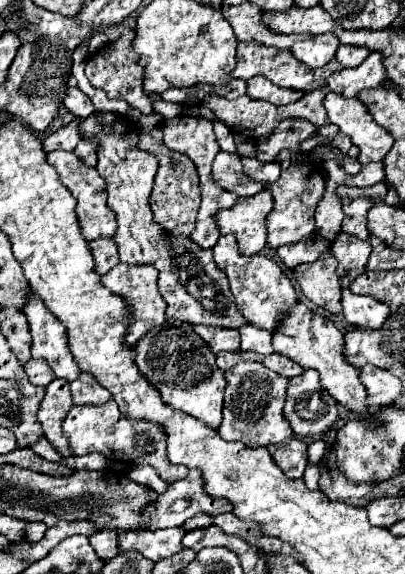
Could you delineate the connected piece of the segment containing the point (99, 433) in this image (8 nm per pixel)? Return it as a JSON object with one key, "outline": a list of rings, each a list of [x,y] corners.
{"outline":[[[110,398],[102,406],[74,406],[64,424],[62,424],[64,434],[70,440],[70,448],[74,454],[84,456],[90,452],[100,452],[106,458],[116,458],[126,464],[150,464],[154,470],[160,474],[164,482],[176,482],[186,478],[188,468],[186,466],[172,466],[170,460],[166,458],[166,434],[162,426],[154,422],[142,422],[134,418],[126,418],[126,414],[120,412],[118,404]]]}

